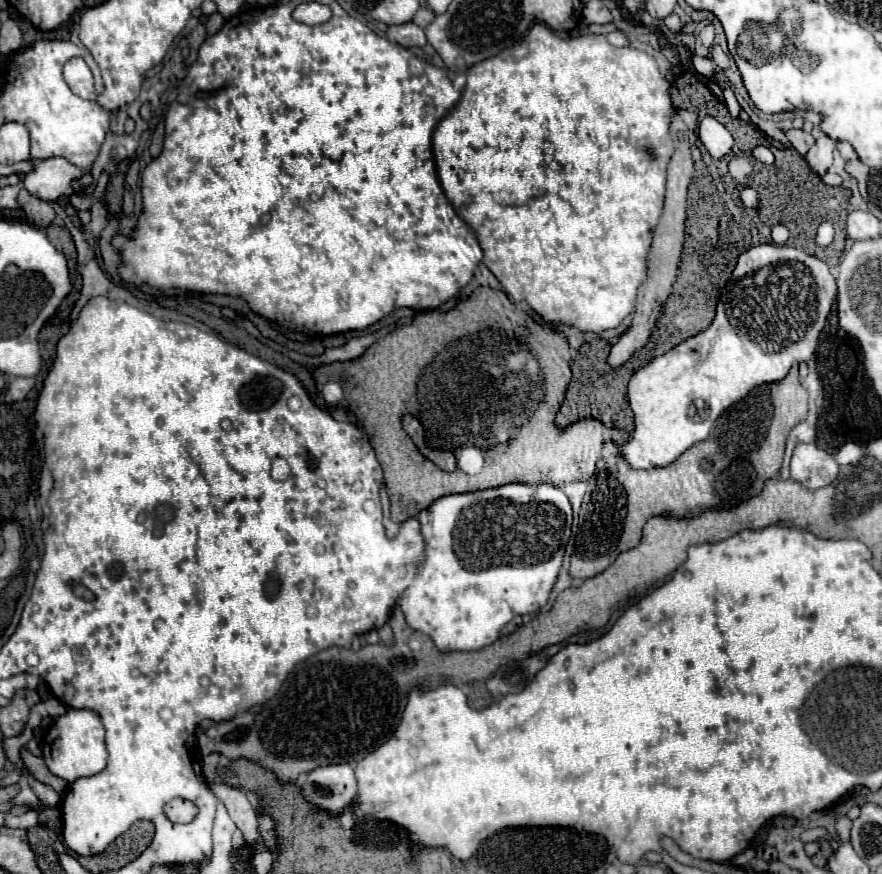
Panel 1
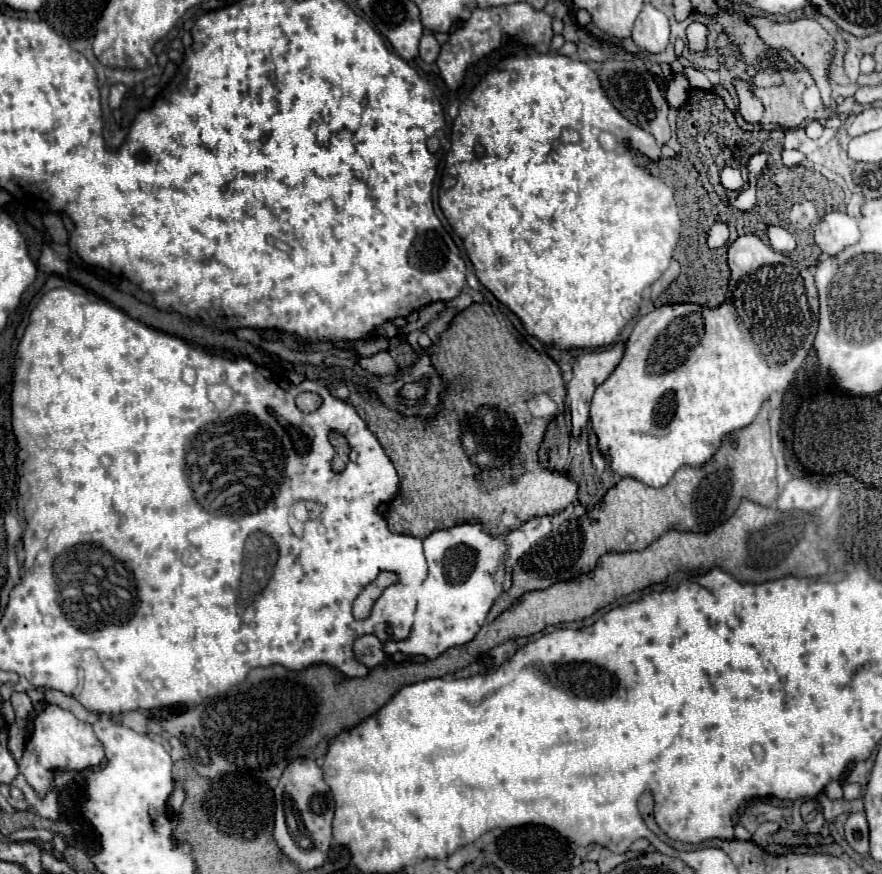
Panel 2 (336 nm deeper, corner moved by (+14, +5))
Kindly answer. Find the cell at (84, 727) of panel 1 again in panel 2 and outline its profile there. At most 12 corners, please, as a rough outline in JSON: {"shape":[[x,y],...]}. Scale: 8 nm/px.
{"shape":[[60,706],[34,720],[19,772],[40,794],[58,770],[104,760],[92,726]]}

